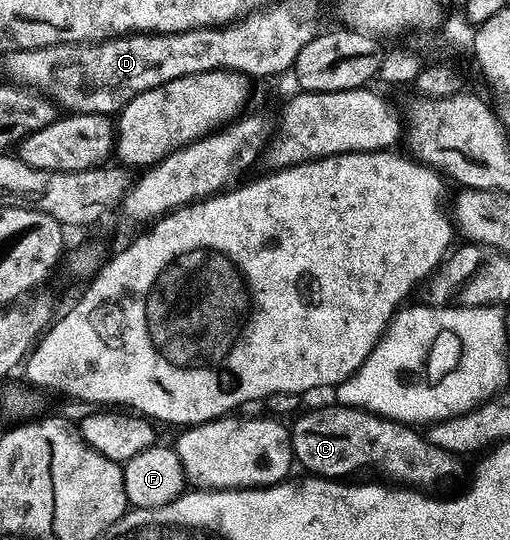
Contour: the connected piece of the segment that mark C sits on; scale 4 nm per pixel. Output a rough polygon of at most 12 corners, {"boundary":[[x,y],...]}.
{"boundary":[[363,407],[291,420],[292,457],[312,477],[381,467],[428,489],[457,456]]}

